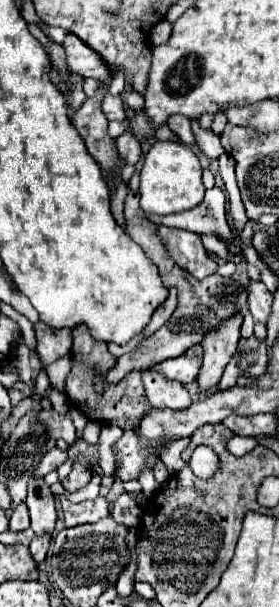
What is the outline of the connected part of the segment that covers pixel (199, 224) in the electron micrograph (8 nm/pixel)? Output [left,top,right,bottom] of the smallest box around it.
[148,187,232,243]

